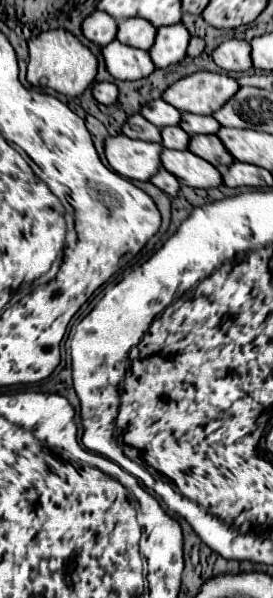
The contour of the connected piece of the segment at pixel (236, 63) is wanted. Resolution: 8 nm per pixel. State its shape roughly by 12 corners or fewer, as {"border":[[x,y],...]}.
{"border":[[224,41],[212,53],[226,71],[252,69],[248,41]]}

